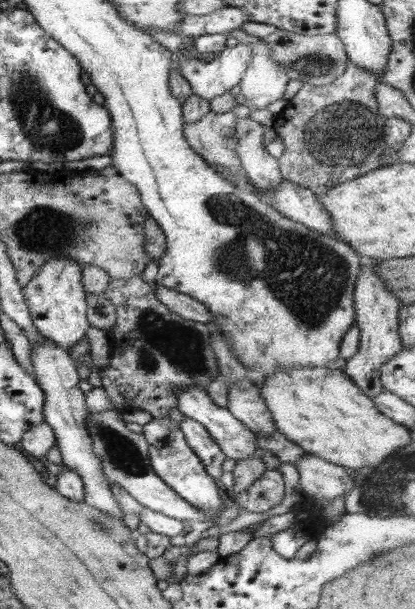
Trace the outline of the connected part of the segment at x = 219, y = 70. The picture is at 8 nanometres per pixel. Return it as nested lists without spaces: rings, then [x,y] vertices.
[[[153,29],[153,36],[155,41],[162,44],[172,54],[172,61],[176,63],[174,66],[185,80],[189,82],[192,88],[192,93],[197,96],[211,101],[219,95],[223,95],[228,92],[233,86],[237,86],[241,79],[244,77],[247,71],[249,62],[253,57],[253,45],[251,43],[238,43],[233,47],[225,47],[219,54],[212,59],[194,58],[189,53],[185,53],[181,49],[182,36],[175,32],[165,31],[163,29]]]

